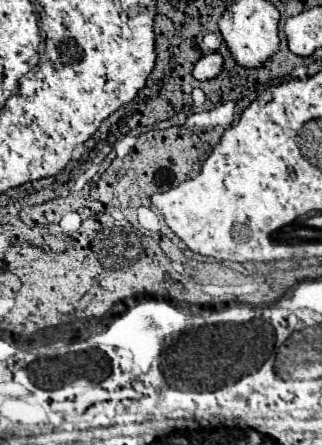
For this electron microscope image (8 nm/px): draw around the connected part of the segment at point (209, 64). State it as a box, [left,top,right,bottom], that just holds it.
[192,52,224,80]

